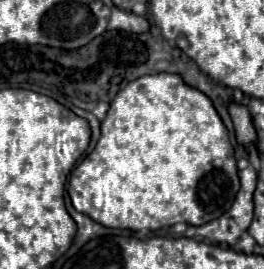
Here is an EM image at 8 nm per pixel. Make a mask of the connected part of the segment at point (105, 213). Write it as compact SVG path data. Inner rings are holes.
M157 73L157 75L143 75L139 79L129 81L113 99L107 117L101 123L101 137L95 145L95 149L73 169L71 179L69 179L69 197L73 201L73 207L79 213L89 215L93 221L105 225L105 227L115 227L115 229L133 229L139 233L147 231L157 231L165 225L175 225L175 223L189 223L189 225L203 225L205 221L213 221L213 217L221 217L225 209L233 203L233 197L237 195L239 189L239 177L237 177L237 163L235 163L235 151L229 141L229 133L225 125L221 123L219 115L213 111L211 101L199 91L181 79L181 75L175 73Z

